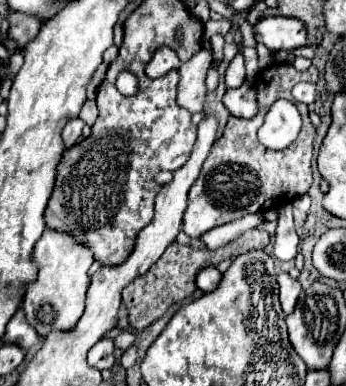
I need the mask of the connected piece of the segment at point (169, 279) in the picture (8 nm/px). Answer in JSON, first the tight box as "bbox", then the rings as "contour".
{"bbox":[122,229,270,331],"contour":[[[250,229],[246,233],[242,233],[236,241],[216,249],[216,251],[208,251],[208,249],[192,249],[188,245],[178,245],[178,243],[172,243],[168,247],[168,251],[160,257],[160,261],[150,267],[150,271],[146,275],[140,275],[138,279],[134,279],[124,291],[122,291],[122,301],[124,305],[128,307],[128,319],[130,319],[130,325],[134,327],[134,331],[142,331],[144,327],[148,327],[150,323],[154,323],[156,319],[160,319],[168,307],[180,299],[186,299],[190,297],[190,291],[194,291],[196,287],[196,273],[204,267],[216,267],[220,261],[226,261],[226,259],[232,259],[232,257],[238,257],[246,251],[252,251],[252,249],[264,249],[266,245],[270,243],[270,235],[262,229]]]}

